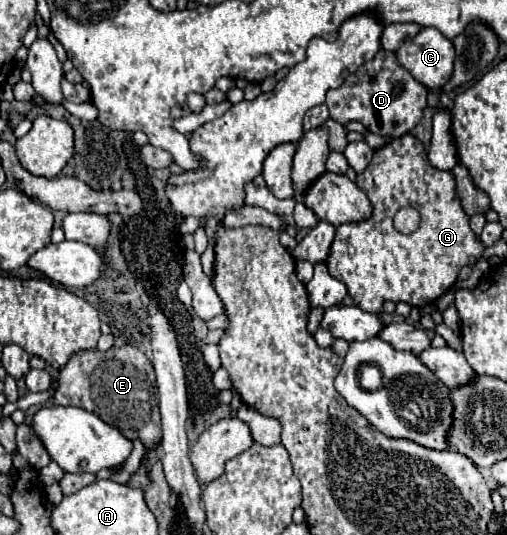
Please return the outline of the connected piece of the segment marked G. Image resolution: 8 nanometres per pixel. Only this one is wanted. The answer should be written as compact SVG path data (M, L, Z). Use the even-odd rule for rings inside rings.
M404 135L392 139L388 145L378 149L372 157L372 163L356 177L356 185L368 195L374 213L368 221L362 223L346 223L336 227L336 237L330 249L330 257L326 261L328 271L332 277L340 279L348 287L348 295L356 301L362 311L380 313L384 301L394 303L408 303L412 307L432 305L438 297L452 289L458 279L458 273L464 265L474 265L480 253L484 251L482 243L474 237L468 215L460 207L460 201L454 191L454 177L448 171L438 171L430 165L424 145L414 135ZM402 207L414 207L420 213L420 227L410 233L402 235L394 229L392 217Z

